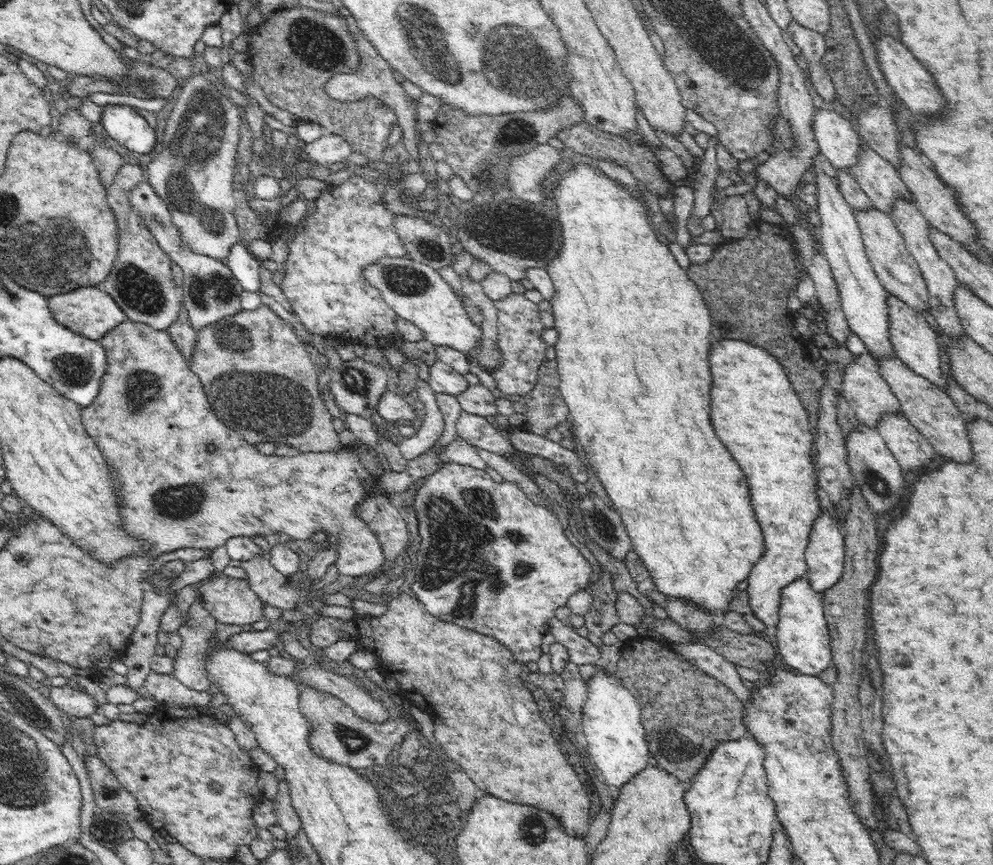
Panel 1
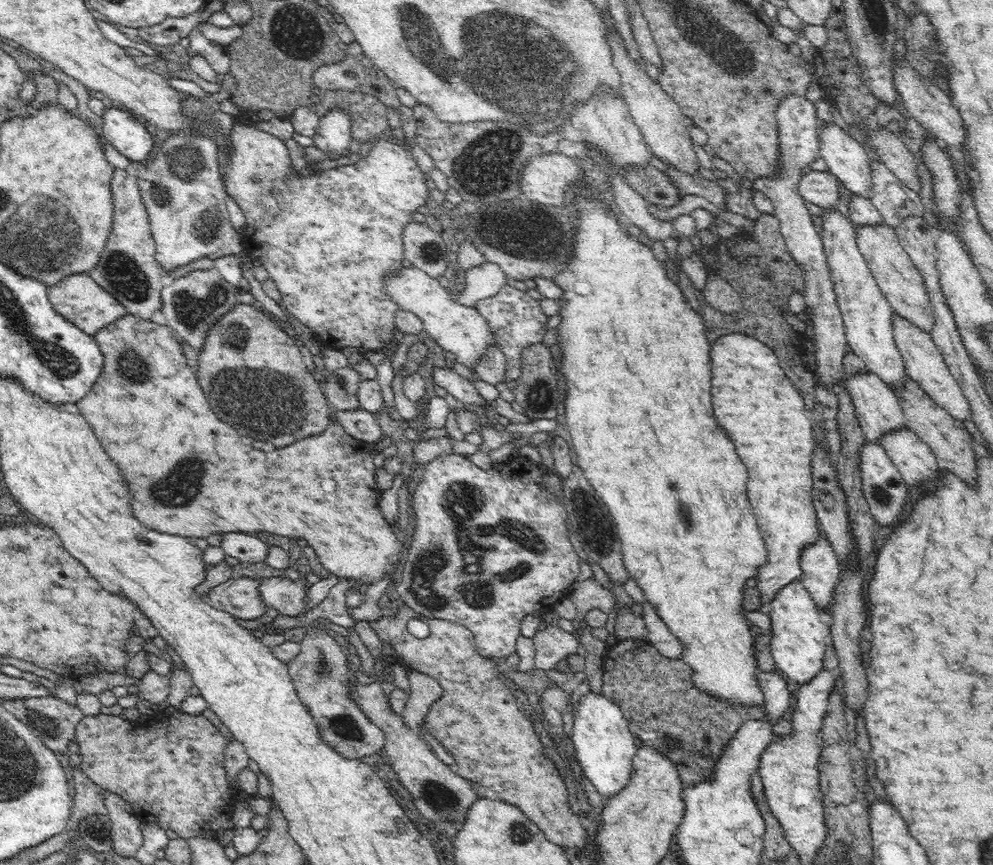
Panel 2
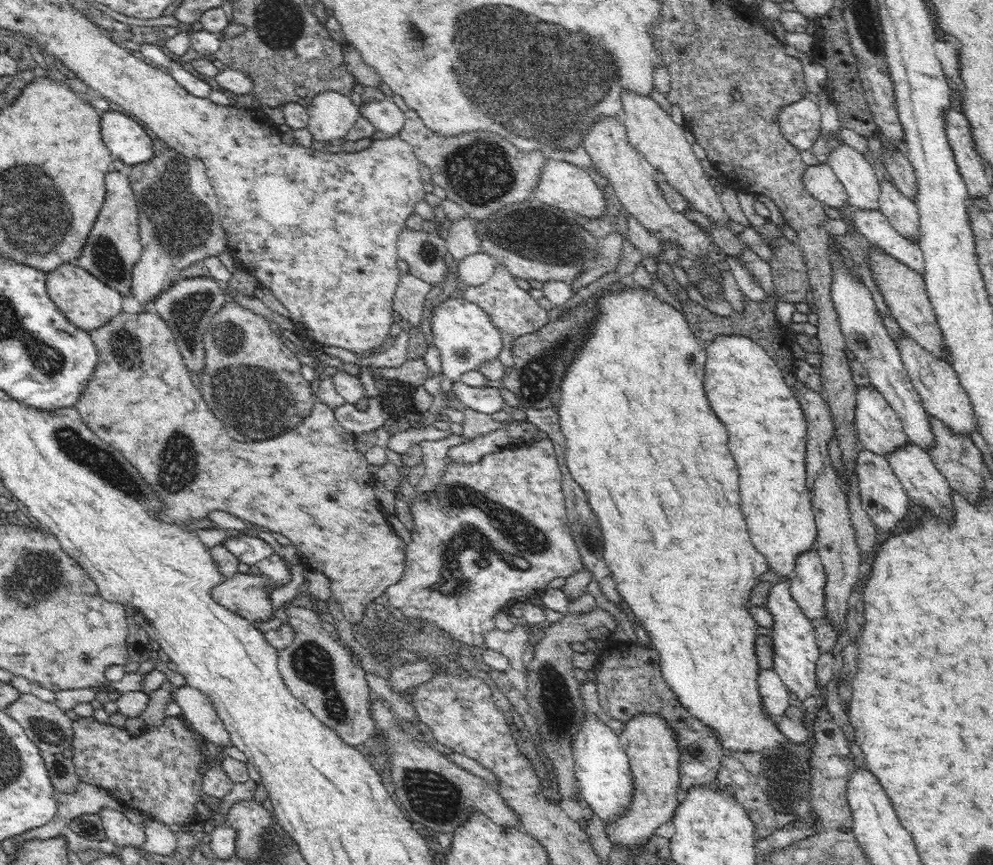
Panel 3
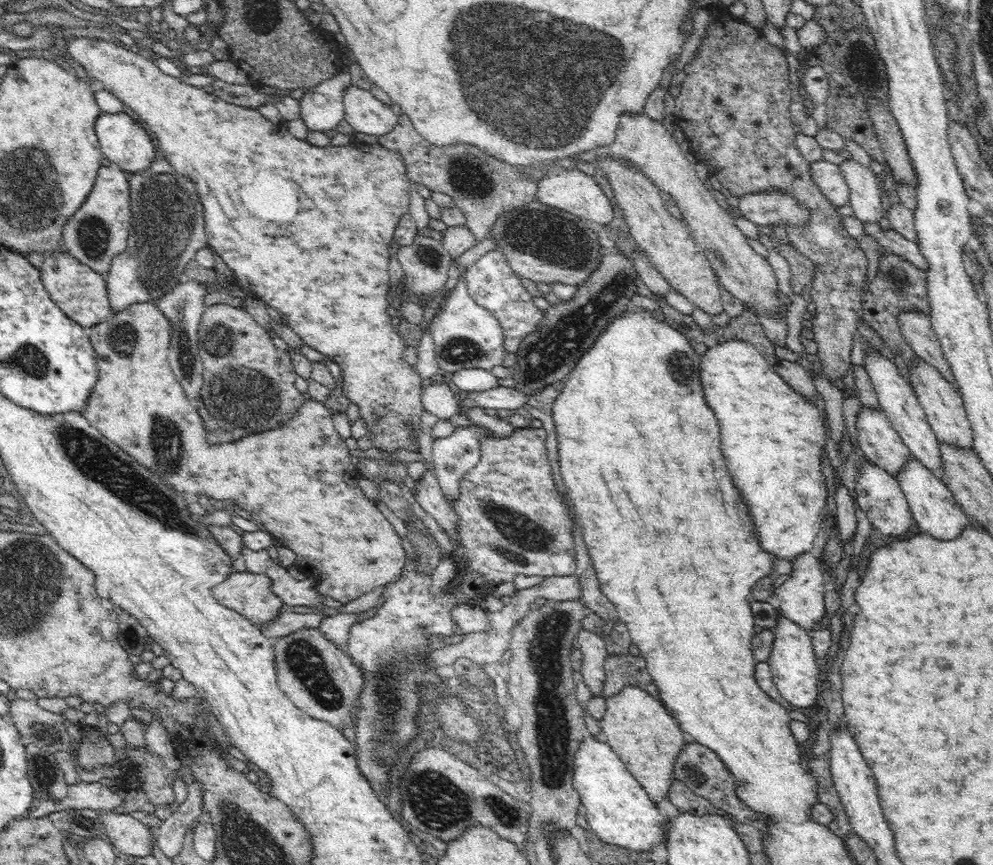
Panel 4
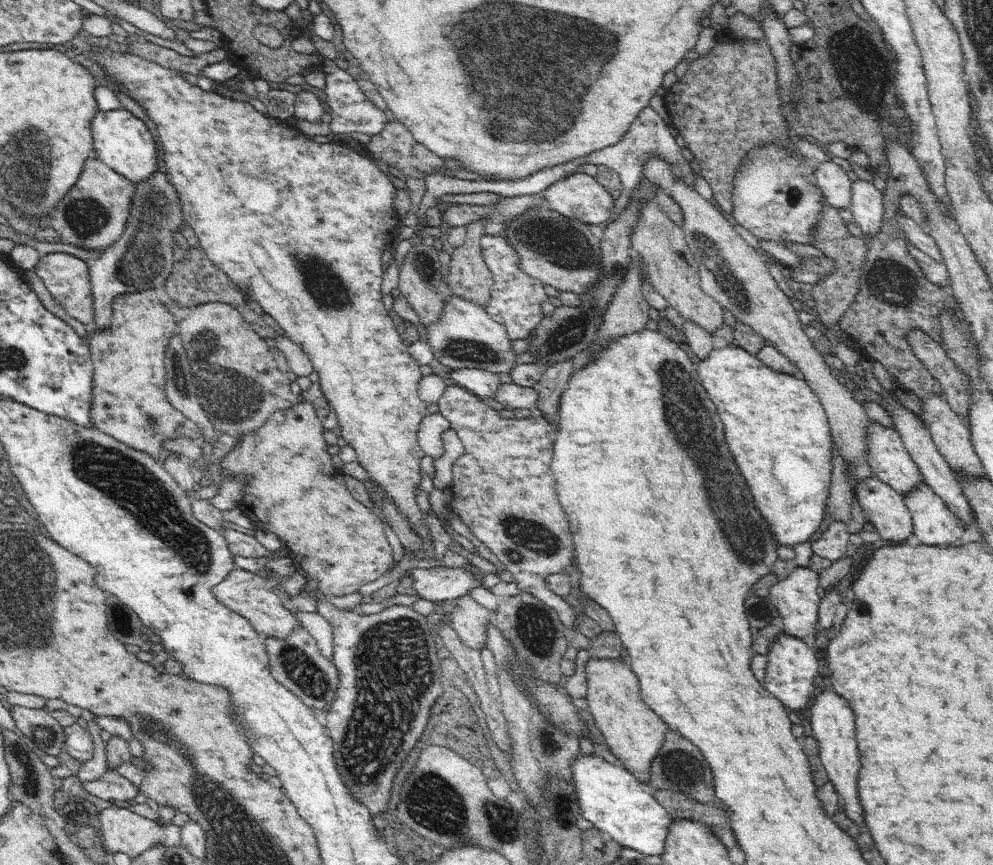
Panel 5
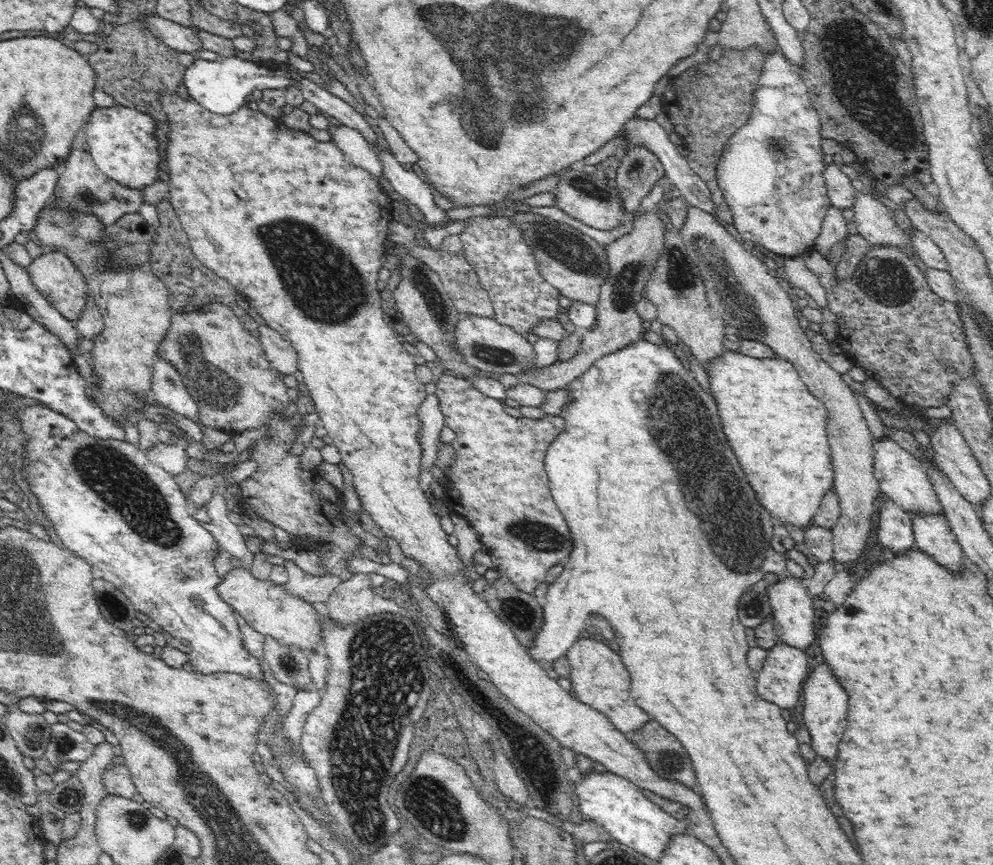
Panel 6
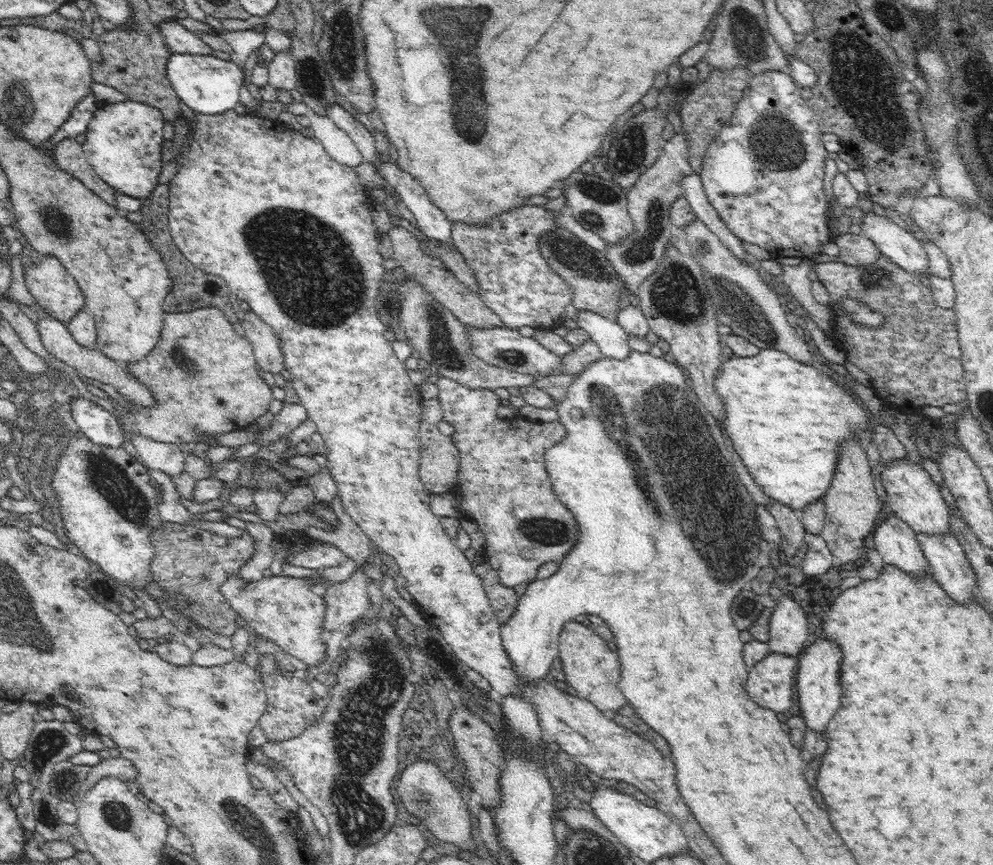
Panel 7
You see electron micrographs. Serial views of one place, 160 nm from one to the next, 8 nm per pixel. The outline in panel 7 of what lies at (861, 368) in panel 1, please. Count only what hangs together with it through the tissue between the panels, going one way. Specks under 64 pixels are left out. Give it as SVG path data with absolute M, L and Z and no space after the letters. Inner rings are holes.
M898 458L890 464L882 465L884 471L881 483L887 492L887 504L895 516L907 522L916 533L944 534L950 531L949 506L940 493L938 483L920 463Z

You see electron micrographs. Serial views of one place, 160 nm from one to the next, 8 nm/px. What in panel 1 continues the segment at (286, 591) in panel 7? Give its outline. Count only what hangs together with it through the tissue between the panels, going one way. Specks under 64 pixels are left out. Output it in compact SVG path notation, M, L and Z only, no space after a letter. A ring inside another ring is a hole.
M212 572L196 588L196 598L222 624L242 626L264 620L263 600L249 587L247 579Z

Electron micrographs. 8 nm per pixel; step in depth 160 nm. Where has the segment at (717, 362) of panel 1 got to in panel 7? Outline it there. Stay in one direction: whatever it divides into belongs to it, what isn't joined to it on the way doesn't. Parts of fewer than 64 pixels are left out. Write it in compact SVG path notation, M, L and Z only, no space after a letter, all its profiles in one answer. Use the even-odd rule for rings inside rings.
M762 348L757 355L748 358L738 355L725 358L717 374L716 388L718 394L722 394L722 402L728 410L726 434L732 440L734 450L746 464L748 472L754 476L766 496L794 509L798 514L809 504L822 499L830 488L837 468L840 444L834 440L840 440L844 436L844 426L846 438L860 434L860 430L864 430L864 424L869 426L869 415L864 416L864 409L854 402L848 390L842 396L842 390L836 388L834 380L828 378L818 366L814 368L800 364L792 360L789 354L776 349Z

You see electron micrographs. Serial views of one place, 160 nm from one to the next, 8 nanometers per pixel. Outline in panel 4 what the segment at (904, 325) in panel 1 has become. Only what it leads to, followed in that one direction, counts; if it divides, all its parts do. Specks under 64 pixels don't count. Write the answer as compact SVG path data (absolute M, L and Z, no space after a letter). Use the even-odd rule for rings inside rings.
M916 356L914 365L908 370L909 382L917 394L927 422L938 438L940 444L959 446L966 449L973 446L973 431L965 412L963 397L954 384L950 384L934 366Z

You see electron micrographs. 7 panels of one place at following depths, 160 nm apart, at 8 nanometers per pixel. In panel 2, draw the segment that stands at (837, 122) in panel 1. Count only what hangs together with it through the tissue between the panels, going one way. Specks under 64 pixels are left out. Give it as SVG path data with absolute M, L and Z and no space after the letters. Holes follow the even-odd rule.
M820 122L818 136L819 157L826 162L829 172L854 196L868 197L873 178L865 148L833 122Z

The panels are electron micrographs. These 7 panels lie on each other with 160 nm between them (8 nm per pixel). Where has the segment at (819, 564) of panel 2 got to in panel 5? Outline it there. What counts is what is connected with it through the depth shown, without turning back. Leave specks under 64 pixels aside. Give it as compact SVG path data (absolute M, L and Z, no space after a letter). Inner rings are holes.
M799 566L794 569L785 579L779 580L770 587L768 600L775 606L778 616L784 622L784 631L792 637L804 638L808 634L815 633L819 619L819 608L821 598L818 595L819 582L822 574L810 569L810 567Z

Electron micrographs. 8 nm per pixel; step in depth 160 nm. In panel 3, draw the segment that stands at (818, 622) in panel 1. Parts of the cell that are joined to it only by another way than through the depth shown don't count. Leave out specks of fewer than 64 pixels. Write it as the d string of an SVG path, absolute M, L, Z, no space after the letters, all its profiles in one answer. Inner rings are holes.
M786 580L772 584L767 600L766 607L773 618L773 669L780 675L787 689L804 701L814 696L818 690L817 660L821 651L816 643L816 628L791 597L790 583L790 580Z

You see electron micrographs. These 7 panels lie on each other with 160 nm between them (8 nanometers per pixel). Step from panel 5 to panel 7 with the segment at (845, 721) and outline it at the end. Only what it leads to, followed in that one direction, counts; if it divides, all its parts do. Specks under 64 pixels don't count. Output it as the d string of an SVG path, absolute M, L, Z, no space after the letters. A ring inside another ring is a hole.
M824 638L814 642L800 658L800 672L796 673L799 708L807 728L814 732L824 732L830 718L834 716L834 710L838 710L838 702L842 696L840 662L842 662L840 650L836 648L834 642Z

